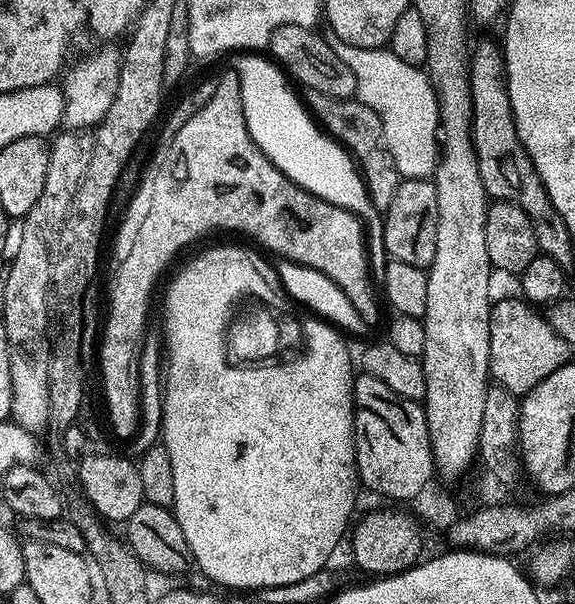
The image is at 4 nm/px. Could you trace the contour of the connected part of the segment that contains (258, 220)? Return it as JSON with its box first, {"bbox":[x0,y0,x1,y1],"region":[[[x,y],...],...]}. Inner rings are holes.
{"bbox":[102,71,378,438],"region":[[[226,71],[214,81],[214,90],[212,91],[212,99],[208,99],[208,103],[204,103],[204,107],[200,107],[200,111],[196,111],[196,115],[192,115],[192,119],[188,119],[188,123],[184,123],[184,127],[180,127],[180,131],[176,131],[176,139],[165,142],[163,153],[158,153],[154,157],[151,165],[145,166],[142,180],[138,182],[138,190],[134,192],[134,197],[130,201],[130,206],[126,212],[126,218],[122,220],[118,233],[118,249],[122,253],[126,253],[118,261],[118,266],[114,269],[114,278],[110,281],[110,310],[106,313],[106,326],[102,329],[102,389],[106,392],[106,413],[110,416],[110,429],[118,437],[133,438],[139,427],[139,379],[138,365],[144,350],[142,344],[142,332],[146,329],[146,312],[150,309],[150,296],[154,293],[154,284],[158,281],[158,276],[166,269],[166,264],[185,247],[189,241],[197,239],[201,233],[206,233],[209,229],[239,229],[242,233],[247,233],[250,237],[255,237],[260,244],[266,249],[271,249],[274,253],[279,253],[279,258],[287,261],[294,261],[296,264],[302,264],[304,267],[315,268],[322,275],[326,275],[344,294],[352,301],[352,305],[356,307],[356,311],[364,317],[369,323],[374,323],[378,317],[378,297],[374,294],[374,285],[370,282],[372,270],[368,264],[368,245],[364,240],[364,226],[358,217],[350,213],[340,206],[334,206],[330,202],[326,202],[322,198],[318,198],[309,191],[300,188],[292,179],[288,179],[288,175],[284,175],[271,163],[262,153],[262,148],[252,139],[252,135],[248,131],[248,123],[244,119],[244,103],[240,95],[240,79],[233,71]]]}

